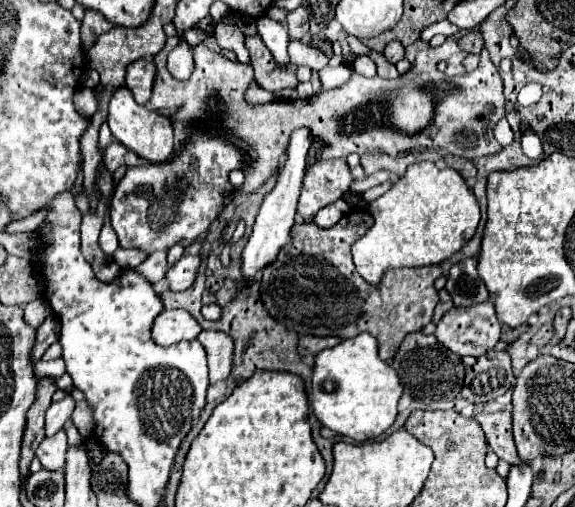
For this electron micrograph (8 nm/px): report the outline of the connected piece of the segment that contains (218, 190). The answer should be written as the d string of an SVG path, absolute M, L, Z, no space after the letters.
M194 130L172 160L128 168L118 182L110 204L110 224L120 246L140 248L146 254L152 254L156 250L168 250L180 240L186 248L192 242L202 242L210 224L220 216L226 204L226 194L234 190L228 182L230 170L242 168L242 164L244 152L222 134L214 130Z

